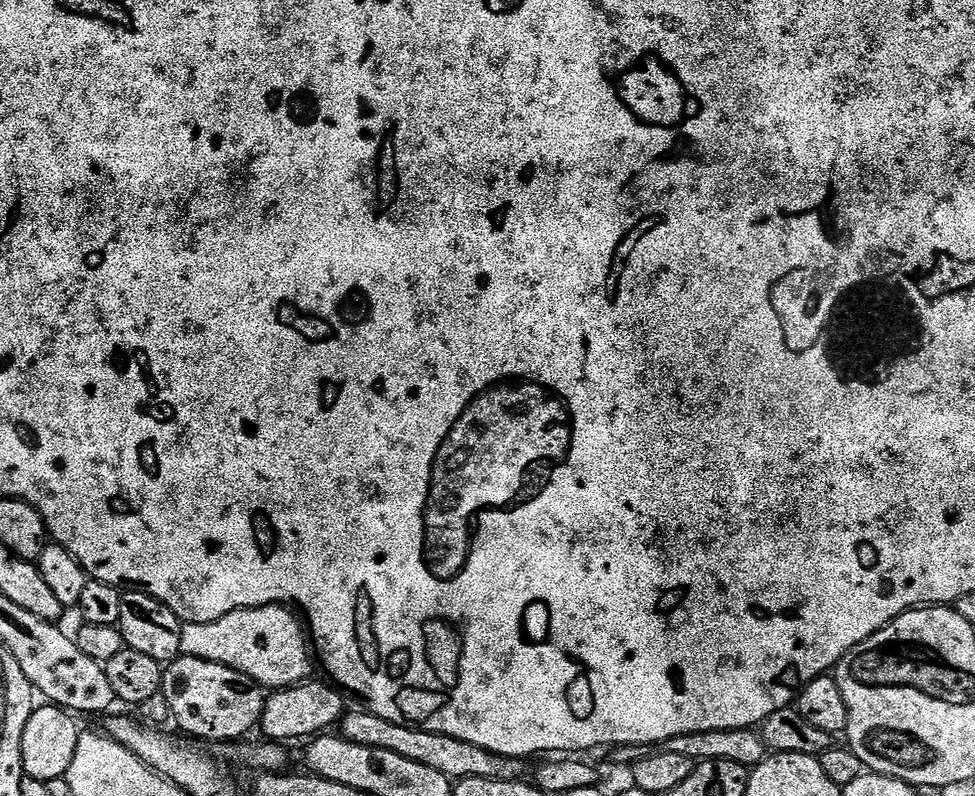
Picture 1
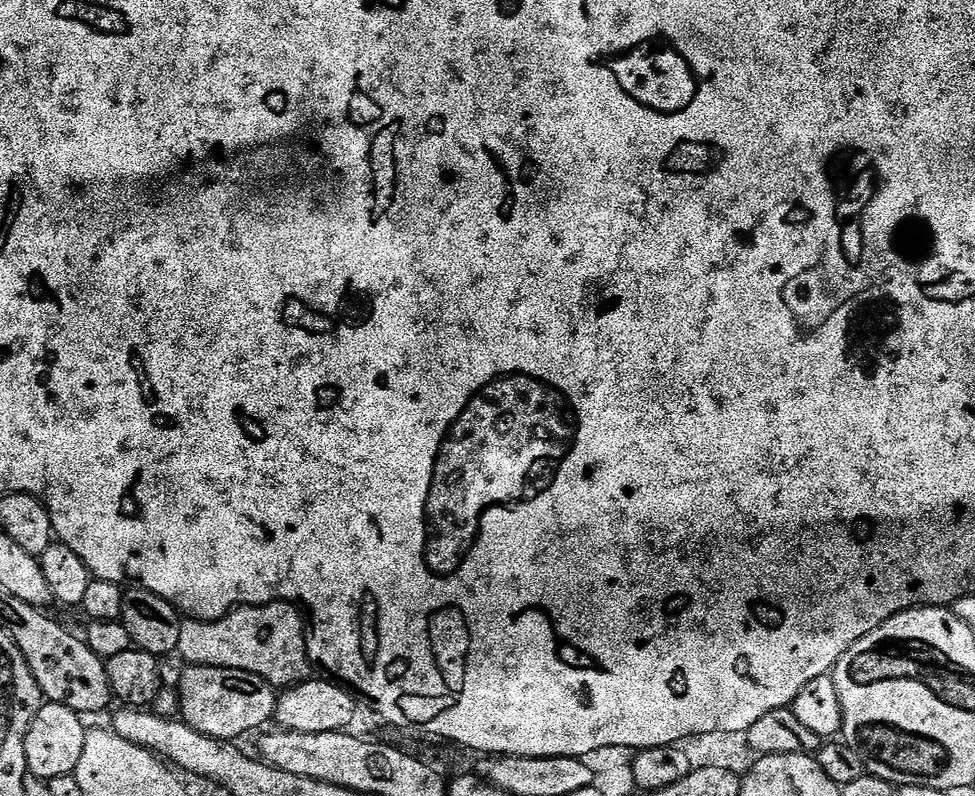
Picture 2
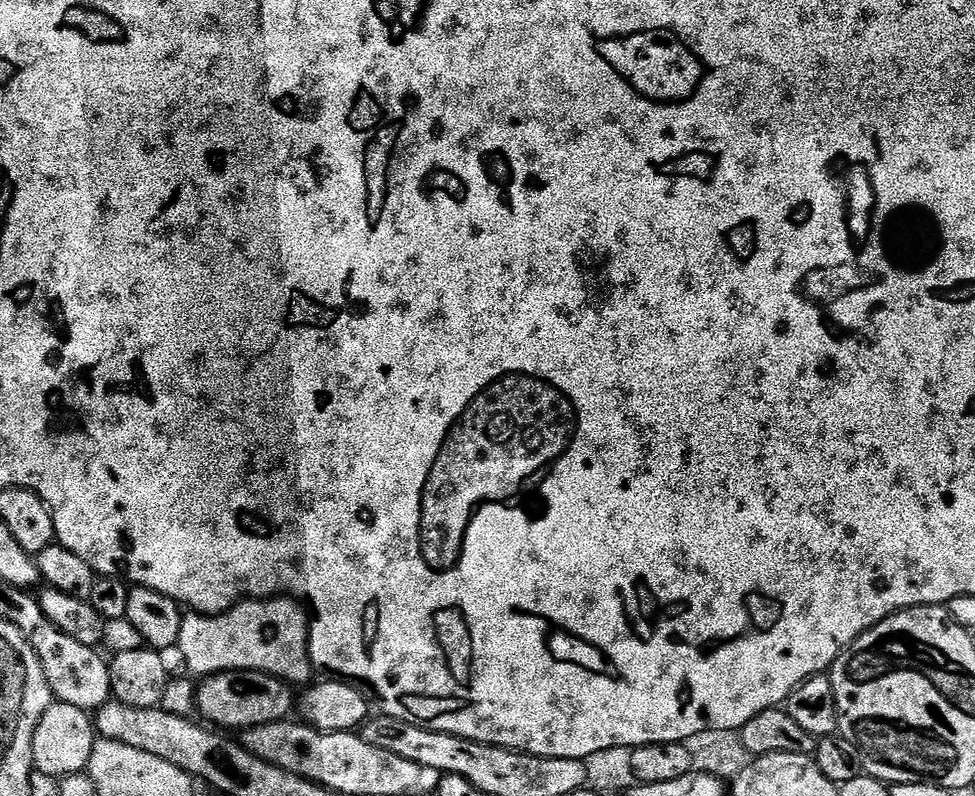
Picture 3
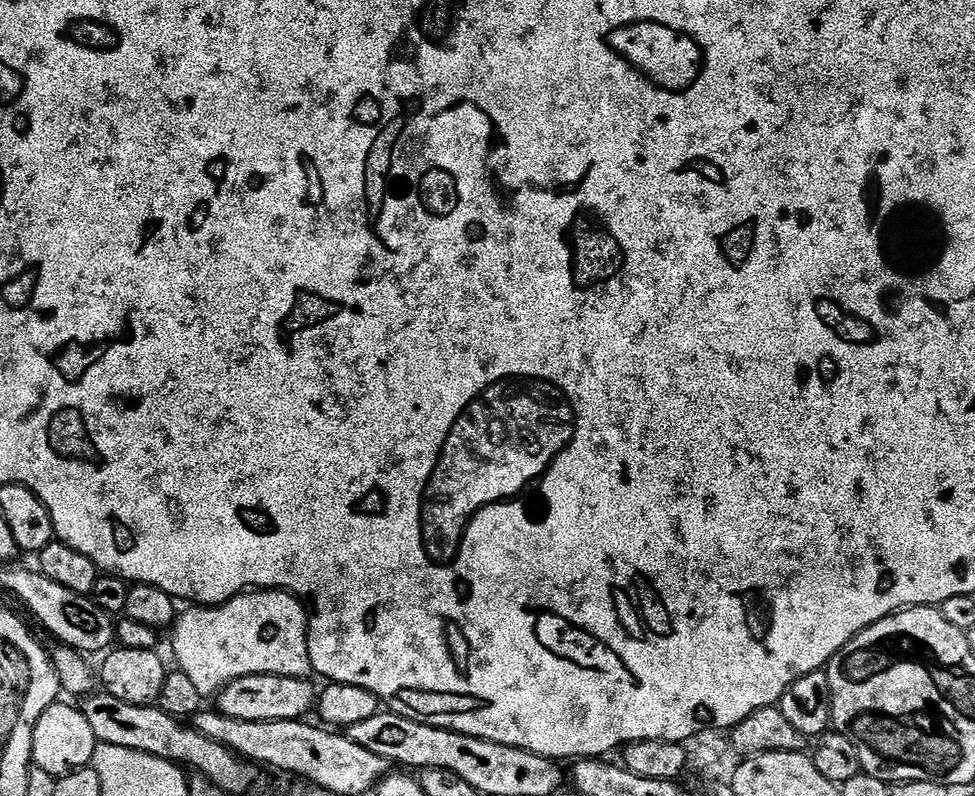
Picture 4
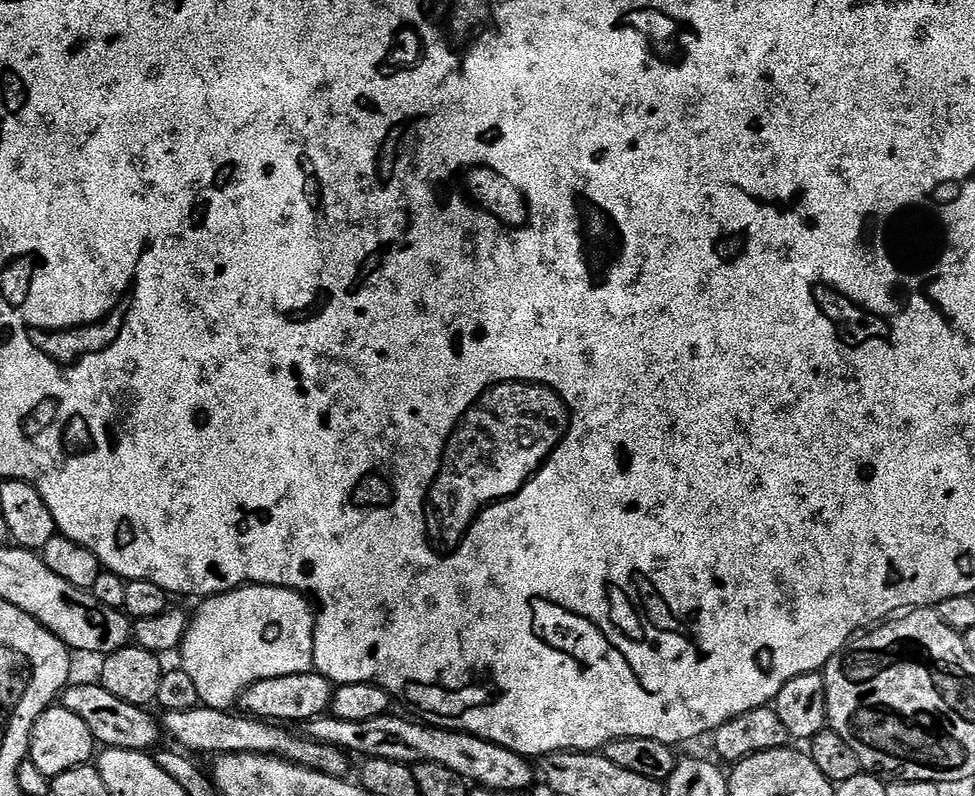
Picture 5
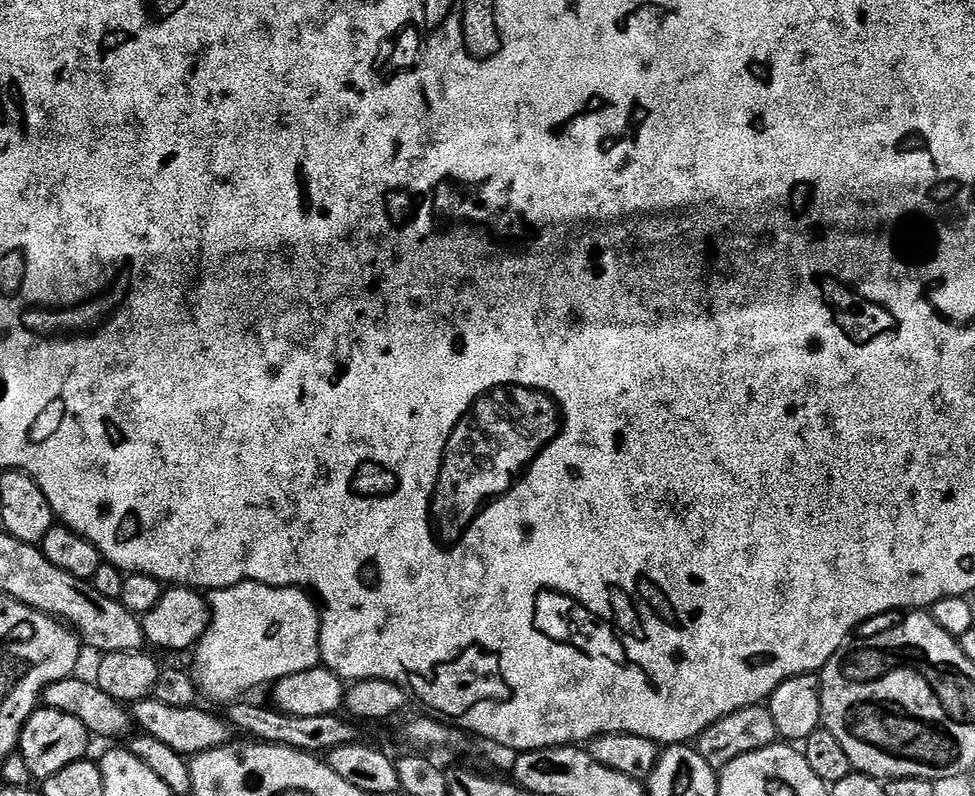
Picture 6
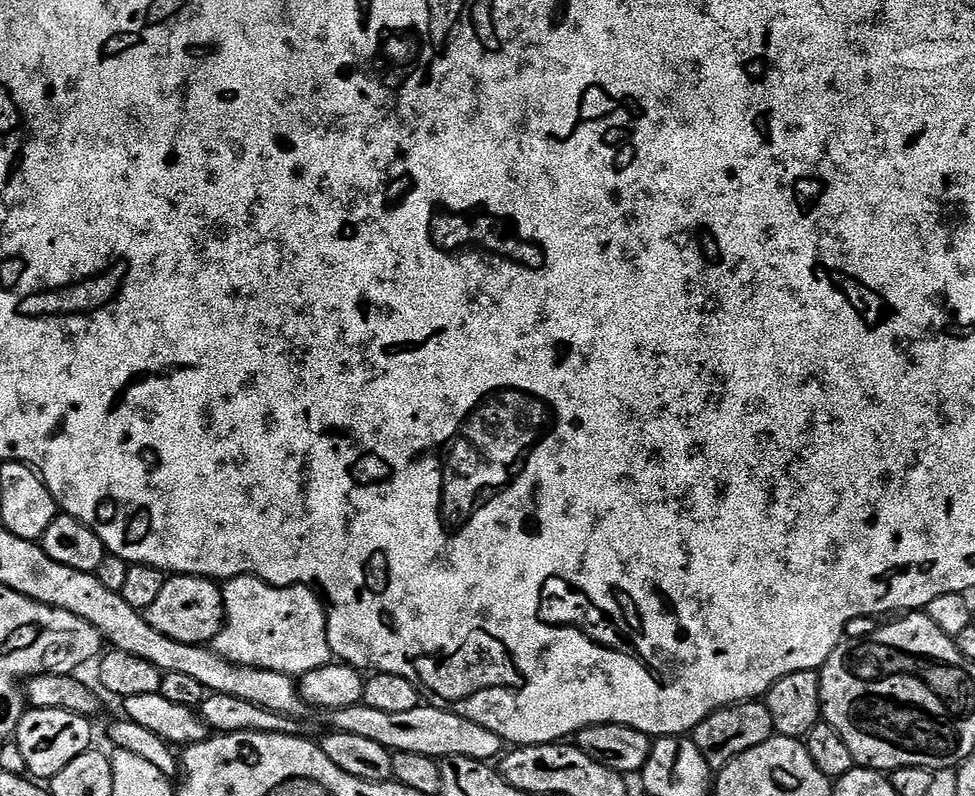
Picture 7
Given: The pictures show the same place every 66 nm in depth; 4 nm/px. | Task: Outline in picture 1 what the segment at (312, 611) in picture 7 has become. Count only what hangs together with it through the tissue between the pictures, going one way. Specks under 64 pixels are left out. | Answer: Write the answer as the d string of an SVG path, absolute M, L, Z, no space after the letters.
M278 604L239 608L226 614L226 618L218 618L218 622L184 624L180 651L185 656L218 662L246 674L268 690L291 688L307 681L314 672L310 645L295 611Z

